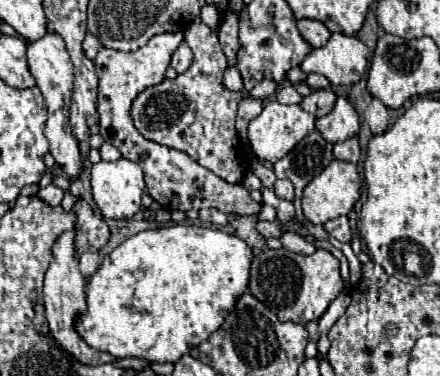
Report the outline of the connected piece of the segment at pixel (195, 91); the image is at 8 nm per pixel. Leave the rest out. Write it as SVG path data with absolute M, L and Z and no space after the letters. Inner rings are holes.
M200 23L190 25L184 31L184 37L194 53L192 67L176 79L164 79L162 83L142 91L132 103L134 125L146 139L190 155L196 163L228 183L240 183L246 171L246 161L242 159L234 119L242 93L228 91L222 83L228 61L218 43L216 31Z

